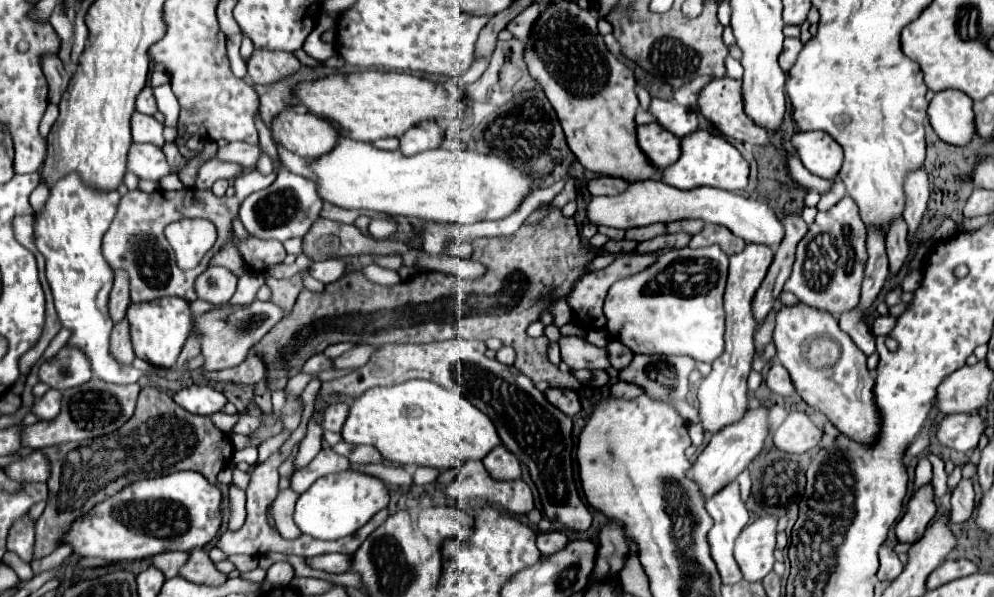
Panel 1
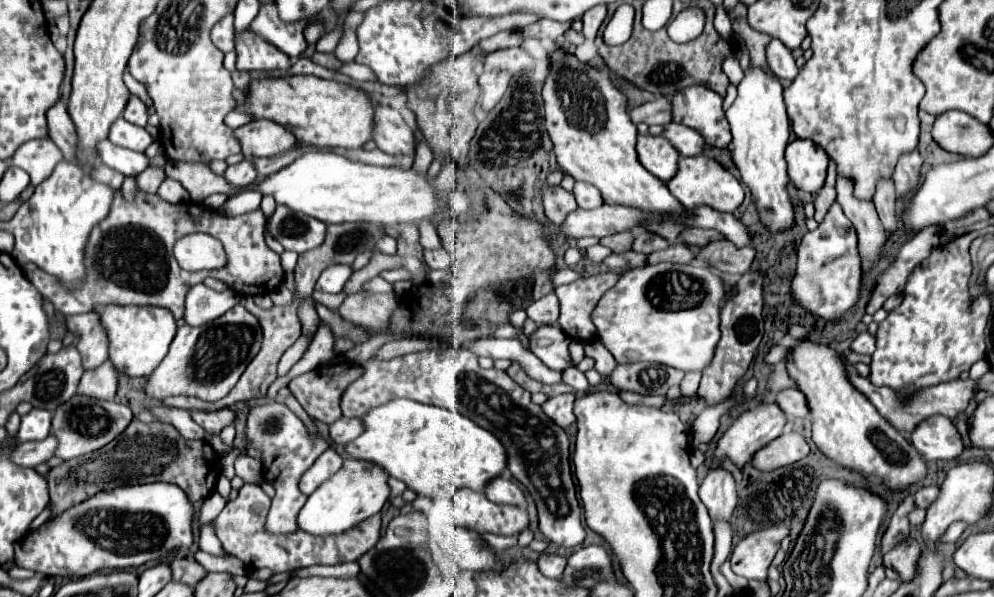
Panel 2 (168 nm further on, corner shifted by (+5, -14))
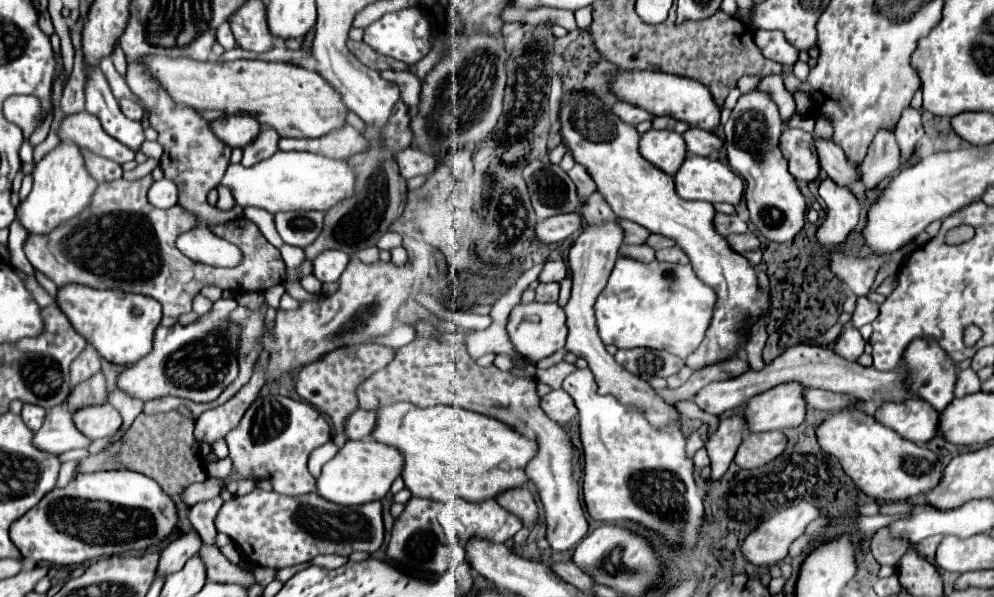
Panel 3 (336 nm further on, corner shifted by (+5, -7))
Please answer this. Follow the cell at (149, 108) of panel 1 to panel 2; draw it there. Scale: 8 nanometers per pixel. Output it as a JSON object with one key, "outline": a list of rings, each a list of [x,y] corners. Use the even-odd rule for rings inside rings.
{"outline":[[[132,95],[132,99],[128,101],[126,111],[124,111],[124,115],[122,115],[122,117],[124,117],[126,121],[134,123],[134,125],[146,127],[146,123],[148,123],[148,107],[146,107],[138,97],[134,97],[134,95]]]}

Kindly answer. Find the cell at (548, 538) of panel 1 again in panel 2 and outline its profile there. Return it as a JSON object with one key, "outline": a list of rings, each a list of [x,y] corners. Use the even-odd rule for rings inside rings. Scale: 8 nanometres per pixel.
{"outline":[[[542,553],[538,559],[538,569],[542,575],[550,577],[550,579],[558,579],[562,575],[566,567],[566,559],[560,555],[552,555],[552,553]]]}

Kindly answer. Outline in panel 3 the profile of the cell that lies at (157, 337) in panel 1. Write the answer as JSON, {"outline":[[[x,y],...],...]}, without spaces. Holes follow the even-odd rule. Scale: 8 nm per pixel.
{"outline":[[[66,284],[58,288],[56,306],[66,314],[74,330],[94,344],[102,358],[114,364],[134,364],[150,352],[154,328],[160,324],[162,306],[142,294],[126,294],[122,290],[96,290],[90,286]]]}

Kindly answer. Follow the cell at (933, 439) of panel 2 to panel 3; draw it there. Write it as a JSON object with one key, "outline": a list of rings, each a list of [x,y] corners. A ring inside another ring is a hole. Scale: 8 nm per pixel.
{"outline":[[[918,398],[882,404],[874,412],[874,420],[918,444],[924,444],[938,434],[938,412]]]}

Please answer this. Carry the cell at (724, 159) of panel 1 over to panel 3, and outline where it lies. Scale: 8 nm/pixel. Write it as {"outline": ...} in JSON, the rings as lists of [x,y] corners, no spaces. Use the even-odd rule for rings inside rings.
{"outline":[[[686,156],[684,164],[674,176],[676,192],[684,200],[728,202],[738,204],[744,192],[744,182],[728,166],[714,158]]]}

